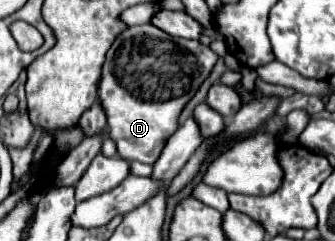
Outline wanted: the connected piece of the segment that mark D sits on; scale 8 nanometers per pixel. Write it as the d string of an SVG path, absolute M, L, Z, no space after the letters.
M153 24L131 26L125 32L121 32L117 36L117 42L113 42L113 46L107 52L101 86L99 86L99 102L107 114L109 136L117 142L117 154L129 162L137 160L143 164L155 164L167 138L179 126L181 110L191 100L191 96L195 96L199 86L207 80L217 60L219 56L209 46L203 46L199 40L179 38L175 42Z

